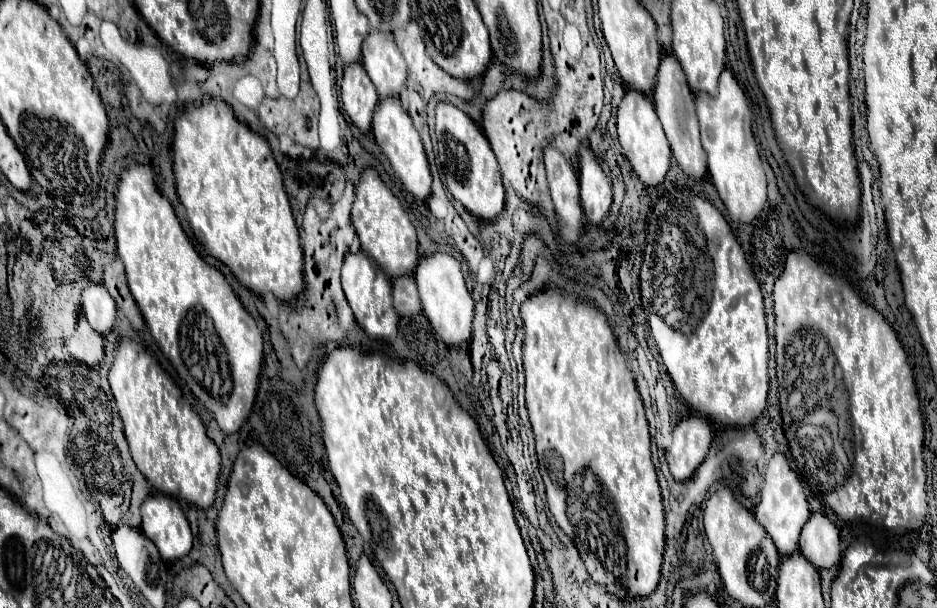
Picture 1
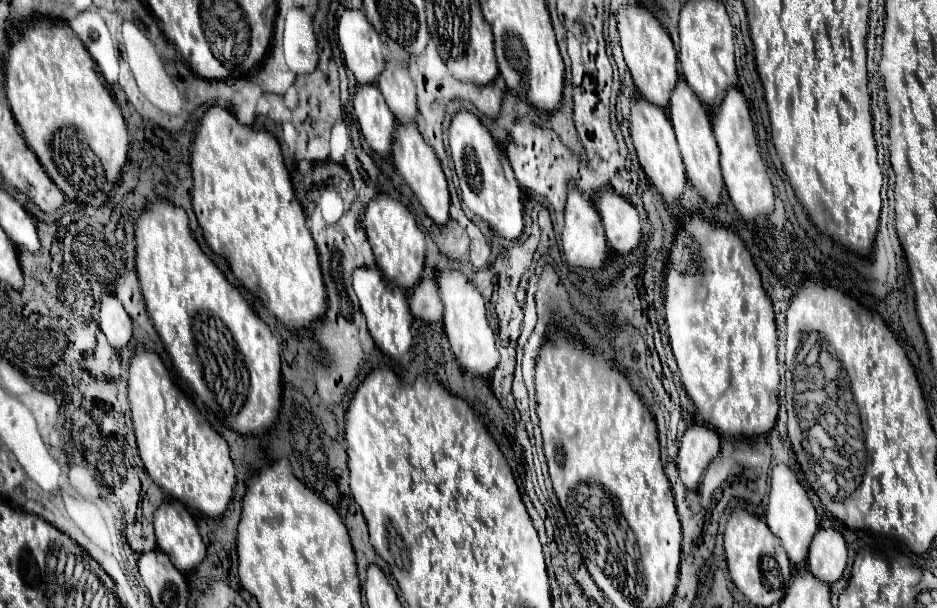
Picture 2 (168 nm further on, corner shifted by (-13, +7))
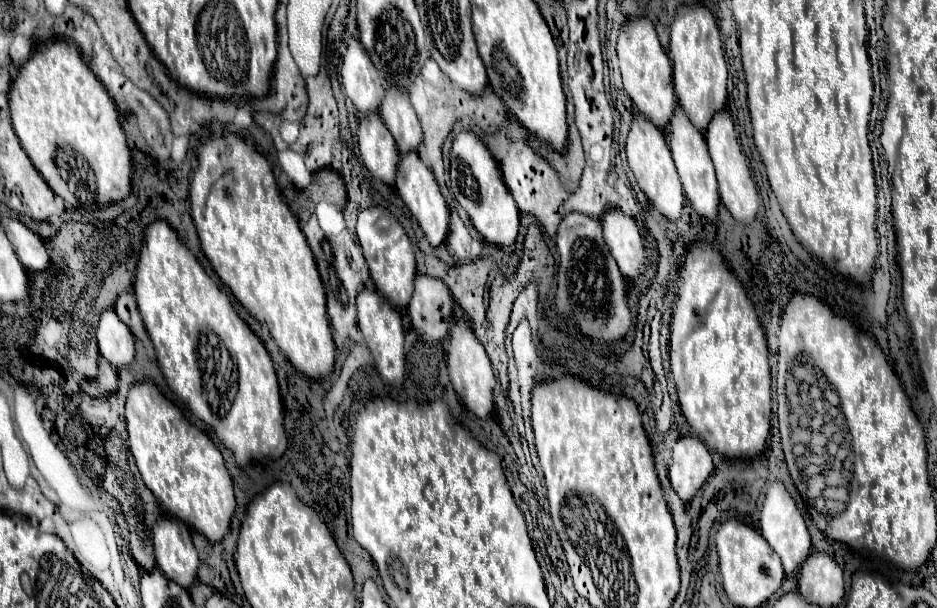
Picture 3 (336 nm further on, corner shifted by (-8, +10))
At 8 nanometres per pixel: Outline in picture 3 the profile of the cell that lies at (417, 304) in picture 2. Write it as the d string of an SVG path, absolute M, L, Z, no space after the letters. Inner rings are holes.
M425 274L415 278L415 290L407 306L407 314L419 332L435 340L447 338L453 306L453 296L443 280Z

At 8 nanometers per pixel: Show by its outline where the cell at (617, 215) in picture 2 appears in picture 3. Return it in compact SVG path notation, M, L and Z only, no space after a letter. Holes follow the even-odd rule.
M607 208L601 216L603 240L611 256L617 260L625 278L637 278L645 272L645 242L639 234L635 218L623 214L619 208Z

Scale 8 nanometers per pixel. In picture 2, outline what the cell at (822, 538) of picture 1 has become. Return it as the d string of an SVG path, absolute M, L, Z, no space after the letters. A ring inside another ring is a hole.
M820 529L810 545L806 559L808 571L826 585L832 585L844 575L848 549L842 535L834 529Z

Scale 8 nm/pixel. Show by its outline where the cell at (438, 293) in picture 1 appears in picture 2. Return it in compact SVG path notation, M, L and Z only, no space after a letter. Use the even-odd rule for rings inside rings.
M450 269L438 275L438 289L444 303L444 331L450 341L452 353L456 355L456 361L460 363L462 371L488 379L496 369L496 365L500 363L500 353L494 345L494 333L486 319L484 297L460 271L450 271Z

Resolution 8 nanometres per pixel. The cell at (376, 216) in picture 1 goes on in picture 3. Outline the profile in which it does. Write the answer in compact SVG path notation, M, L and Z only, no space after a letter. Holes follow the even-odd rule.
M371 206L367 210L361 210L357 218L357 240L359 240L359 246L363 248L363 254L377 290L385 294L395 308L405 310L413 292L415 254L413 254L411 240L405 228L401 226L401 222L397 220L397 216L383 206Z

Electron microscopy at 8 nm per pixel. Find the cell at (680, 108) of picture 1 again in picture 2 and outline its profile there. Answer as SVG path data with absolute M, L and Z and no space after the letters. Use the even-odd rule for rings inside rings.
M684 79L678 81L678 85L672 91L672 99L670 99L670 119L672 119L672 127L678 139L678 147L684 159L684 167L686 167L686 177L692 183L692 187L696 187L698 195L708 201L710 205L718 205L720 203L720 193L724 187L724 181L720 167L720 151L716 147L716 139L710 127L710 119L708 113L704 111L700 99L696 99L696 95L692 95L692 89L684 83Z

